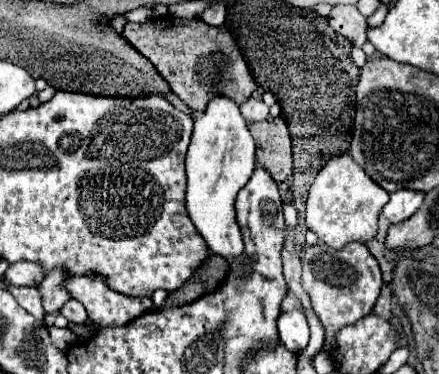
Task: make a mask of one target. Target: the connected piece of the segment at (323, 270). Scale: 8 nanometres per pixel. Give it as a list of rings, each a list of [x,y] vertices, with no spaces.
[[[318,243],[302,253],[302,265],[302,287],[310,295],[312,309],[326,331],[324,351],[332,353],[336,349],[336,333],[344,325],[356,323],[374,309],[382,287],[378,261],[364,243],[350,243],[340,251]]]

